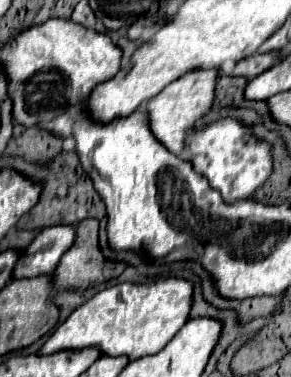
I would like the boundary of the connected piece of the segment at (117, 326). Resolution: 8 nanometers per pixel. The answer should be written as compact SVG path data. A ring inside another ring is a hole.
M167 278L149 284L125 282L105 288L73 310L71 316L55 328L37 354L43 356L83 348L97 348L101 356L127 356L129 360L157 354L189 320L191 290L191 282L181 278Z

